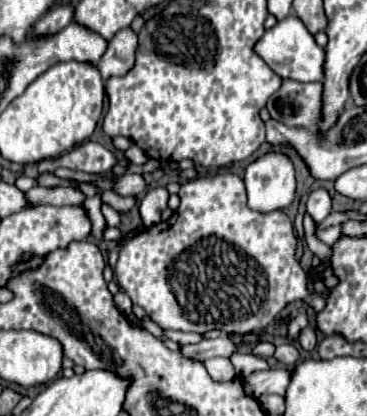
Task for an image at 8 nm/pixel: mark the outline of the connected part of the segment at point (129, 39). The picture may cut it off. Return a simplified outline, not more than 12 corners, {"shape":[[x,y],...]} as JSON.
{"shape":[[119,31],[109,41],[97,69],[107,81],[135,65],[137,35]]}

